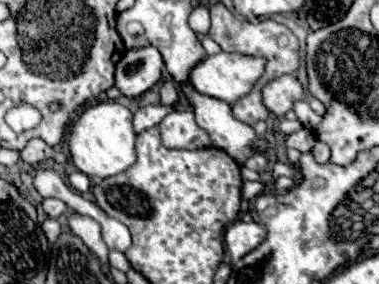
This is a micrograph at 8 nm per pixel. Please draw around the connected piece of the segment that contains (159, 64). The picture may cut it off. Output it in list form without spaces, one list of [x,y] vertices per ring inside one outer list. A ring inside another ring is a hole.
[[[156,47],[130,49],[116,65],[116,87],[126,97],[138,97],[160,81],[164,59]]]

